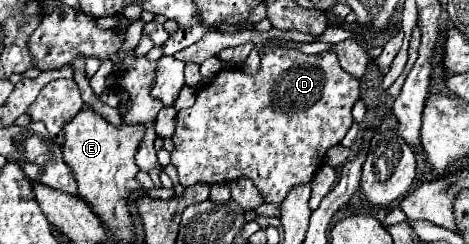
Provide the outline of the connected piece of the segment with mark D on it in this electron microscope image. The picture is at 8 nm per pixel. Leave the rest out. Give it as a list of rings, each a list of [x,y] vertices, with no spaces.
[[[274,47],[274,49],[268,49],[262,53],[262,65],[260,65],[260,71],[258,75],[246,75],[242,69],[230,69],[230,71],[220,71],[208,85],[202,85],[198,89],[198,95],[196,95],[196,103],[188,109],[182,109],[178,111],[176,115],[176,131],[172,135],[172,141],[174,141],[174,151],[172,151],[172,165],[178,169],[178,177],[180,177],[180,183],[184,187],[190,187],[194,183],[224,183],[224,181],[232,181],[232,179],[238,179],[238,177],[248,177],[254,181],[256,189],[260,189],[262,197],[264,197],[264,203],[276,203],[280,205],[286,197],[286,193],[294,187],[294,185],[302,185],[302,183],[308,183],[314,173],[322,167],[322,159],[326,155],[326,151],[334,145],[338,145],[344,135],[348,133],[350,125],[352,125],[352,105],[360,99],[360,81],[356,81],[356,77],[352,77],[350,73],[346,73],[340,63],[338,63],[338,57],[336,53],[332,51],[324,51],[320,55],[306,55],[302,53],[300,49],[286,49],[286,47]]]

